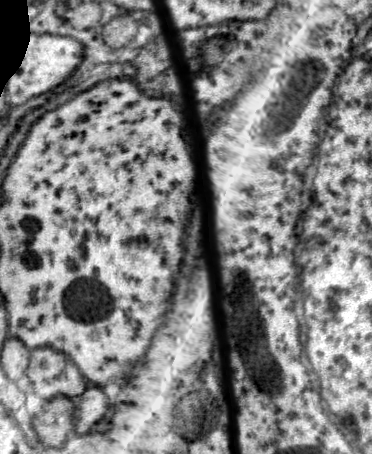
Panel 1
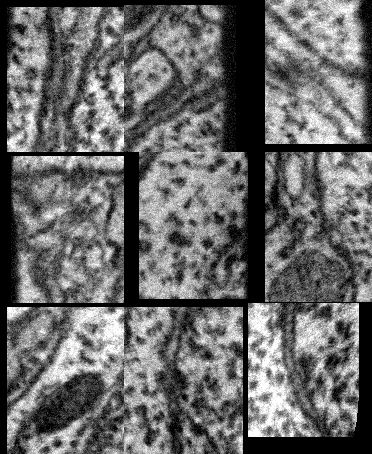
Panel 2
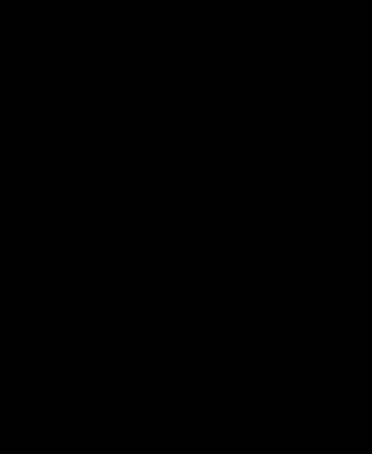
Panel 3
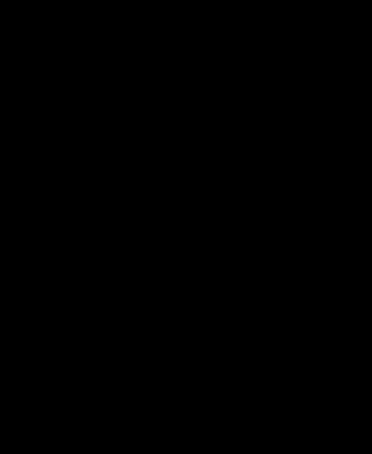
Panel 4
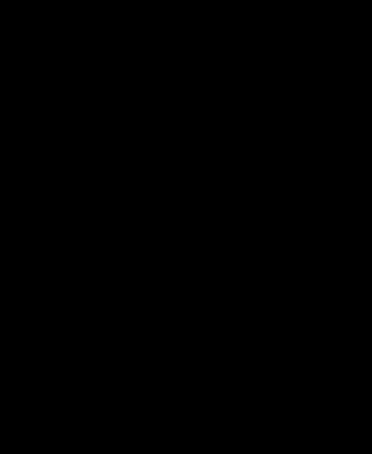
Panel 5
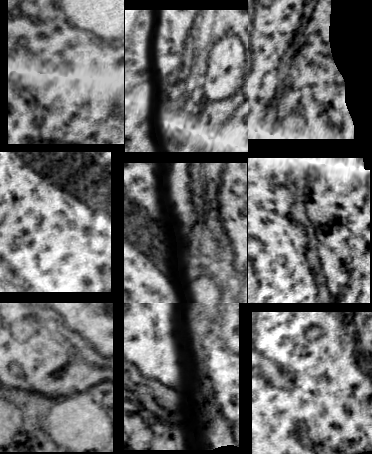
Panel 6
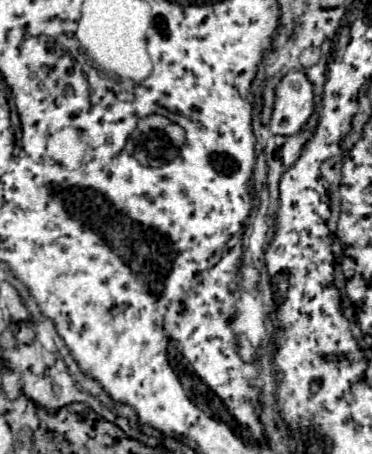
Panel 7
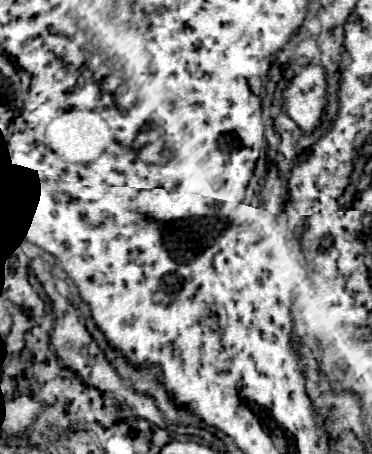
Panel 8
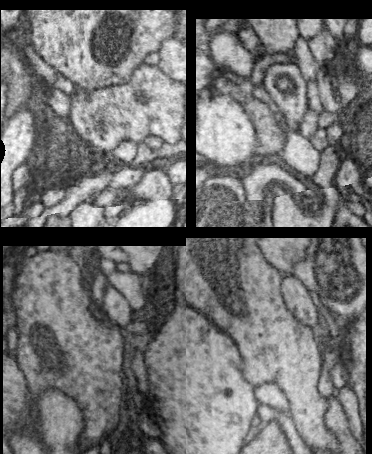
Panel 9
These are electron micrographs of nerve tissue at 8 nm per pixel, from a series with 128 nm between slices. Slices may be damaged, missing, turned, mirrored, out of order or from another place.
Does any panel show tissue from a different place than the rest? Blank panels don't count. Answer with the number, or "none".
9

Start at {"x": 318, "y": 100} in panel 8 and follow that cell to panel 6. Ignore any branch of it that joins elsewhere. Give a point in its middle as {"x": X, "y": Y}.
{"x": 225, "y": 70}

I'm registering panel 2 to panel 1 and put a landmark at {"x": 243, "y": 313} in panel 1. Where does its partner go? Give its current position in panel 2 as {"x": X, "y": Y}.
{"x": 371, "y": 180}

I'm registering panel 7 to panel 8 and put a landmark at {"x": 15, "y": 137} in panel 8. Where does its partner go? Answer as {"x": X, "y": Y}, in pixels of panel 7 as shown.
{"x": 12, "y": 154}

